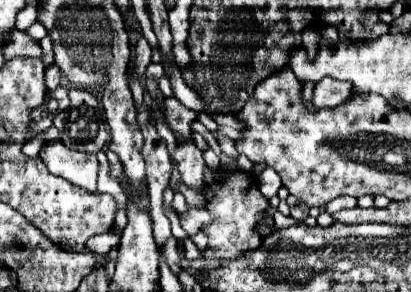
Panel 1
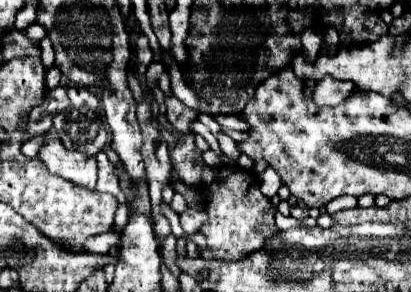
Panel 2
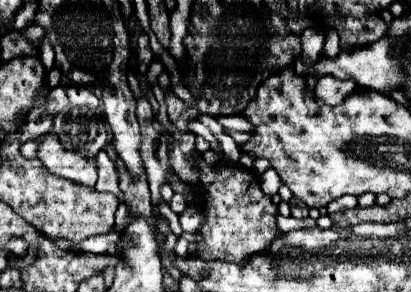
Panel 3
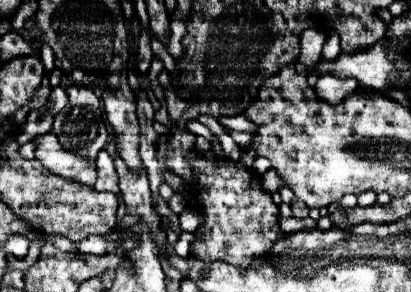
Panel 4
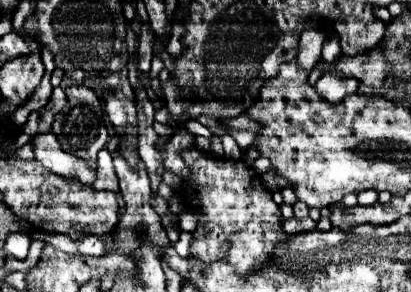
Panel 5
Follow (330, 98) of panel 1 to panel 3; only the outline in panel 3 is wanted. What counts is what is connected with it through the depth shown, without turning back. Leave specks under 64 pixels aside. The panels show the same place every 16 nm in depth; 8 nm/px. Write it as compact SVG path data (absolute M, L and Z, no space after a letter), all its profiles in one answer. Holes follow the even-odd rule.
M322 76L314 88L316 102L330 104L330 106L344 102L344 98L350 96L354 90L356 90L356 84L352 84L352 80L336 80L334 76Z

